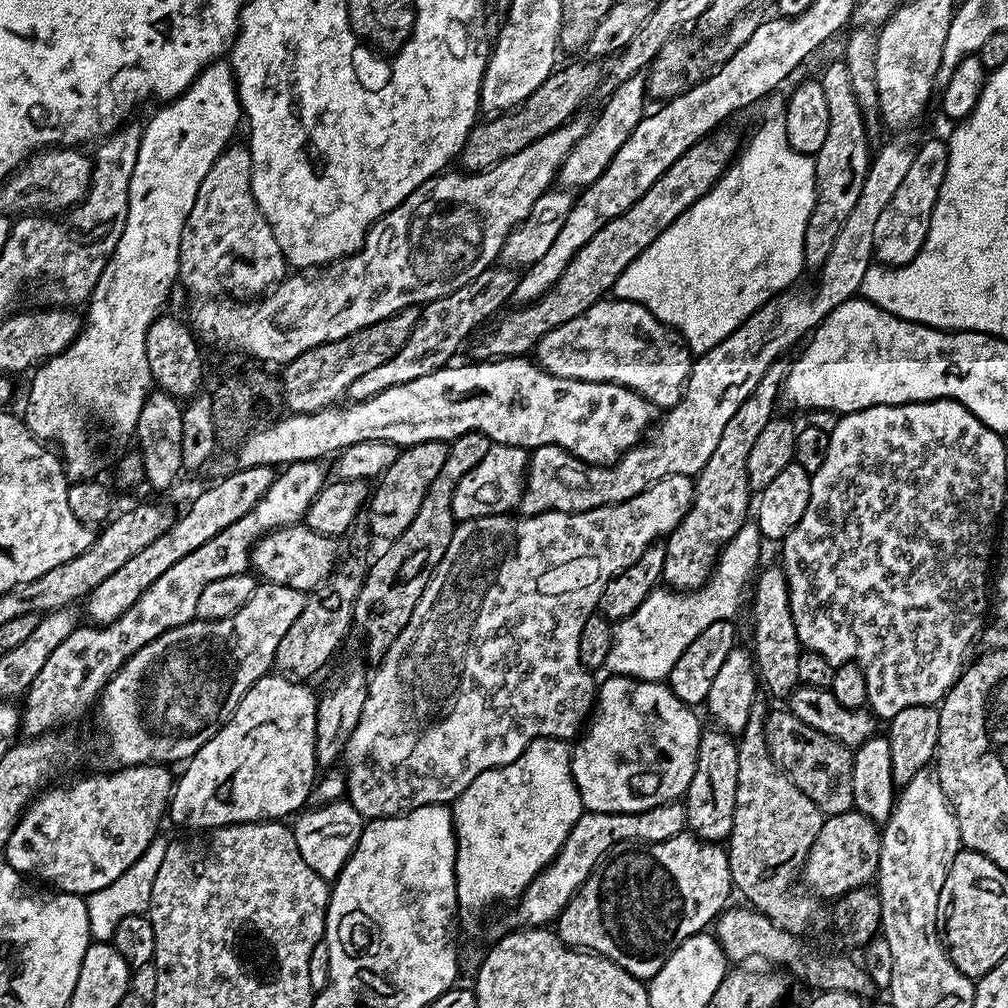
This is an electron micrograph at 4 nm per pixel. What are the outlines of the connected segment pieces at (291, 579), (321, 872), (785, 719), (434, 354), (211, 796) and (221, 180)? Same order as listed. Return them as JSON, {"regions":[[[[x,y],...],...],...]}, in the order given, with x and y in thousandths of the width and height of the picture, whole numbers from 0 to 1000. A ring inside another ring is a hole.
{"regions":[[[[302,518],[290,520],[287,524],[273,524],[259,532],[258,537],[250,543],[249,563],[259,576],[288,581],[305,589],[316,583],[334,563],[333,540],[330,533],[308,526]]],[[[344,793],[329,794],[326,798],[314,798],[299,805],[293,811],[294,817],[289,818],[292,835],[296,835],[296,847],[304,851],[304,859],[312,863],[320,873],[332,874],[338,863],[343,859],[347,847],[355,839],[355,831],[359,831],[362,811],[351,804]]],[[[784,704],[763,705],[758,723],[760,740],[770,759],[786,773],[792,784],[796,784],[796,788],[800,788],[800,792],[804,792],[804,796],[808,796],[808,800],[812,800],[818,811],[846,805],[846,743],[815,728],[815,724],[808,724],[808,720],[800,720],[800,716],[796,716],[796,712],[792,712]]],[[[489,264],[446,293],[420,303],[417,306],[417,317],[411,323],[407,335],[403,335],[403,343],[399,343],[399,347],[395,347],[391,355],[379,359],[379,363],[359,371],[359,375],[355,375],[345,385],[344,396],[350,398],[371,395],[371,391],[387,387],[387,383],[399,383],[399,379],[411,379],[411,375],[419,375],[419,371],[427,371],[441,364],[447,358],[444,356],[459,343],[460,336],[479,317],[487,318],[501,305],[499,302],[503,303],[507,299],[514,277],[513,271],[508,270],[511,269],[504,264]]],[[[267,669],[244,685],[236,704],[232,704],[220,724],[182,759],[183,767],[180,770],[178,767],[171,783],[169,813],[190,821],[187,823],[209,823],[229,817],[252,817],[255,813],[274,815],[297,807],[307,797],[315,773],[313,744],[315,690],[302,679],[305,678],[282,669]]],[[[234,141],[222,148],[208,165],[200,185],[196,185],[196,196],[185,216],[179,241],[178,281],[184,282],[195,296],[229,296],[235,300],[258,296],[271,284],[283,277],[284,259],[272,236],[272,228],[264,220],[260,208],[250,191],[250,154],[241,142]]]]}

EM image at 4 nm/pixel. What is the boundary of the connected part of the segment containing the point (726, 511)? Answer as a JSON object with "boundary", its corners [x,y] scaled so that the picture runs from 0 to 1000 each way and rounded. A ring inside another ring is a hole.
{"boundary":[[[775,355],[764,363],[764,367],[760,367],[760,371],[756,371],[756,379],[752,379],[752,383],[748,383],[748,391],[744,391],[744,395],[732,403],[728,415],[724,415],[720,422],[720,428],[708,450],[704,450],[700,462],[696,462],[694,471],[689,473],[685,506],[675,521],[661,533],[659,540],[661,554],[657,575],[662,582],[668,585],[686,585],[700,578],[724,534],[728,534],[728,530],[732,530],[732,526],[743,519],[748,489],[742,481],[740,458],[744,455],[744,446],[752,430],[759,425],[760,419],[771,412],[770,396],[775,396],[783,364],[783,358]]]}

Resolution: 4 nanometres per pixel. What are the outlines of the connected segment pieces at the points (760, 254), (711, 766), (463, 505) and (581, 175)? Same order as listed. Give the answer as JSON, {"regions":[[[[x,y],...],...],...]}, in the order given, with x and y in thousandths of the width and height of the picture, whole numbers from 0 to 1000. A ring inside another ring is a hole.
{"regions":[[[[764,104],[759,109],[758,115],[759,119],[751,125],[750,132],[742,139],[742,144],[739,147],[737,144],[736,150],[722,164],[722,170],[714,176],[714,180],[699,194],[692,196],[692,200],[688,200],[688,204],[681,207],[664,226],[657,228],[657,232],[653,232],[653,236],[649,236],[649,240],[645,240],[643,247],[637,252],[633,252],[633,256],[621,264],[621,268],[613,276],[609,287],[610,297],[627,298],[630,302],[641,304],[641,308],[645,308],[645,312],[649,312],[658,321],[678,333],[679,340],[683,342],[683,346],[688,351],[704,347],[708,343],[712,343],[712,339],[716,339],[716,335],[728,331],[728,327],[732,327],[732,323],[736,319],[740,319],[740,315],[744,315],[744,312],[748,312],[748,308],[756,305],[764,295],[785,287],[789,283],[786,281],[793,276],[794,269],[799,269],[800,266],[798,233],[800,232],[800,220],[804,216],[806,205],[810,199],[810,160],[807,156],[796,153],[784,145],[784,141],[780,137],[780,121],[776,114],[775,104]]],[[[699,721],[694,728],[688,772],[677,797],[683,808],[683,821],[688,829],[703,835],[721,834],[728,819],[728,792],[732,788],[731,735],[723,727]]],[[[489,440],[486,446],[482,446],[482,454],[478,454],[478,458],[474,458],[474,462],[470,462],[470,466],[466,466],[466,470],[462,470],[458,474],[458,478],[454,478],[454,486],[450,486],[448,505],[452,517],[473,516],[483,512],[498,512],[515,505],[516,495],[520,492],[525,455],[525,445],[502,442],[501,440]]],[[[638,74],[621,77],[621,81],[617,81],[617,85],[613,85],[613,89],[609,89],[609,93],[601,96],[595,112],[591,115],[591,120],[588,118],[584,122],[581,133],[577,133],[577,137],[573,137],[569,149],[565,149],[565,153],[558,161],[554,172],[555,182],[560,182],[563,187],[571,187],[570,188],[578,188],[587,184],[597,173],[597,169],[601,169],[601,165],[605,165],[605,157],[609,157],[609,153],[613,153],[617,141],[621,141],[621,137],[625,137],[625,133],[629,133],[629,125],[633,125],[633,121],[641,113],[639,99],[643,98],[643,81]]]]}

